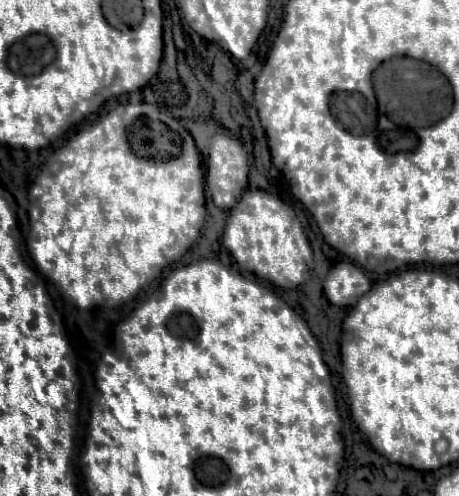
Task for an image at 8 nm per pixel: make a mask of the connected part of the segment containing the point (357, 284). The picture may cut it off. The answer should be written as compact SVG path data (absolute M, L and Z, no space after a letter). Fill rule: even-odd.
M341 261L331 267L323 281L323 291L333 305L355 305L361 295L371 289L371 281L351 261Z

